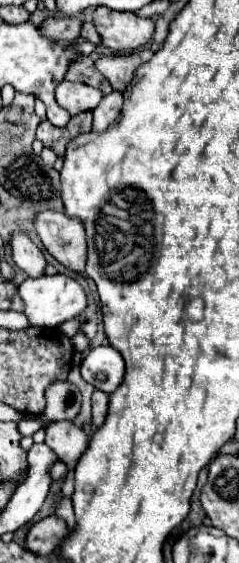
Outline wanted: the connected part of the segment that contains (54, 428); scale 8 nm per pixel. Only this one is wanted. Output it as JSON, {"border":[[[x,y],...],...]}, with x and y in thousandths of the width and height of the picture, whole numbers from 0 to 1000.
{"border":[[[213,750],[188,760],[188,789],[255,821],[280,824],[289,838],[259,861],[255,879],[297,885],[310,874],[310,835],[331,813],[364,799],[364,771],[305,750]]]}

